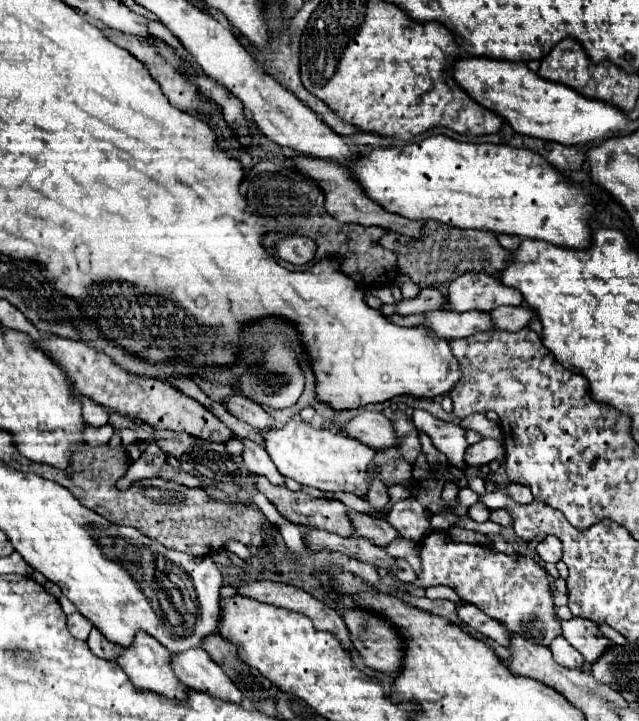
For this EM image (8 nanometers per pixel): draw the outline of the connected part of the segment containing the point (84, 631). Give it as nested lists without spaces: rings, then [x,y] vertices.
[[[74,612],[68,616],[68,632],[78,638],[78,640],[86,640],[88,634],[90,634],[90,628],[92,624],[80,614],[80,612]]]

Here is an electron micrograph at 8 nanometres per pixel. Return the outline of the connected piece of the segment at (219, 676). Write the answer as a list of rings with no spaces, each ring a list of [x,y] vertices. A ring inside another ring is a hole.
[[[190,648],[172,654],[170,668],[178,676],[178,680],[190,688],[198,688],[228,702],[240,702],[242,698],[240,690],[202,648]]]

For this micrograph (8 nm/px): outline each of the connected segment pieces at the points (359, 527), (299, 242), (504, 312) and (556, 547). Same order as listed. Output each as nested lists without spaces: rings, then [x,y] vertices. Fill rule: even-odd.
[[[348,510],[348,516],[350,516],[350,522],[354,524],[354,532],[358,536],[364,536],[364,538],[372,540],[378,546],[386,546],[388,542],[392,542],[398,536],[396,528],[392,528],[382,518],[374,518],[374,516],[356,512],[356,510]]]
[[[296,234],[278,240],[276,246],[274,246],[276,254],[282,260],[290,262],[290,264],[306,264],[306,262],[310,262],[314,258],[312,252],[316,252],[316,248],[318,246],[316,246],[316,242],[312,238],[296,236]]]
[[[502,306],[490,314],[494,328],[506,332],[518,332],[520,328],[528,326],[532,316],[532,310],[526,306]]]
[[[548,534],[542,542],[538,542],[536,552],[544,562],[558,562],[562,556],[562,542],[556,536]]]

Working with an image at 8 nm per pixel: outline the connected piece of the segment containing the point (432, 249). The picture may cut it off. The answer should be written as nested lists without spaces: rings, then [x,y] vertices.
[[[434,220],[424,222],[420,238],[408,238],[404,234],[386,230],[384,236],[378,240],[378,244],[398,254],[400,274],[406,274],[420,288],[434,286],[434,284],[446,284],[466,272],[486,272],[488,270],[488,274],[498,274],[512,260],[512,252],[498,244],[494,232],[460,230],[460,228],[452,228],[452,226],[434,222]]]

